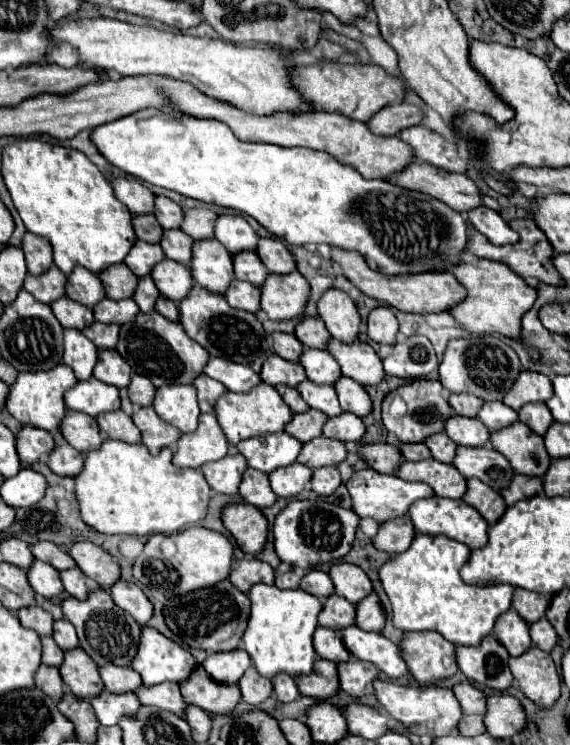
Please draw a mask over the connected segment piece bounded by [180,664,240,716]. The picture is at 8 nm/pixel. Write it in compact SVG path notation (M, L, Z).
M198 664L194 672L180 684L180 692L186 704L200 706L208 714L230 714L240 702L240 688L230 684L218 684L210 680L204 668Z

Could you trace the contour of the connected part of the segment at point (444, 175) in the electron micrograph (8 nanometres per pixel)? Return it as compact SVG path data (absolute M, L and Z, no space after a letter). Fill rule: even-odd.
M426 162L410 164L404 172L392 176L390 182L438 198L458 212L468 212L482 206L482 192L472 178L466 174L442 172Z

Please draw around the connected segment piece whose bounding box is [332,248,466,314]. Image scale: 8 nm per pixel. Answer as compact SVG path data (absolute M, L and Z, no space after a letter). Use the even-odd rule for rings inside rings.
M332 248L332 260L340 264L344 276L356 284L366 296L384 300L392 308L402 312L414 312L414 314L434 314L434 312L448 312L448 308L454 308L458 302L466 298L466 288L456 280L450 272L426 272L426 274L410 274L410 276L382 276L380 272L374 272L362 254L358 252L346 252Z

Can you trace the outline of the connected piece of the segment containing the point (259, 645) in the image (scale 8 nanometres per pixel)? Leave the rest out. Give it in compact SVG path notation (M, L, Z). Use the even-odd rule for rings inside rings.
M254 584L248 592L248 598L250 618L242 636L242 646L250 654L254 668L266 678L274 678L278 672L286 672L290 676L310 674L316 660L312 634L318 626L322 602L300 588L280 590L268 584Z

